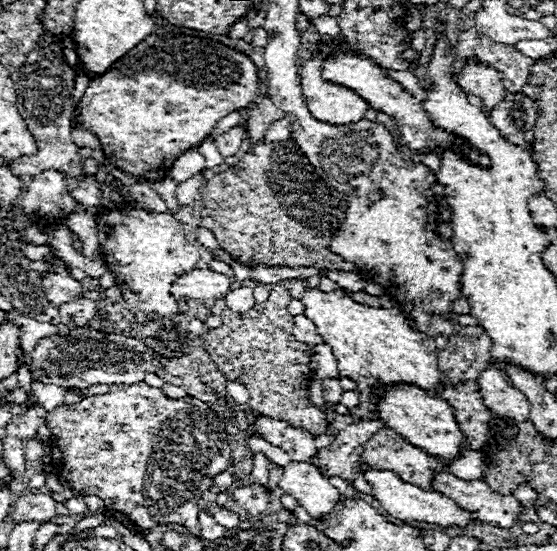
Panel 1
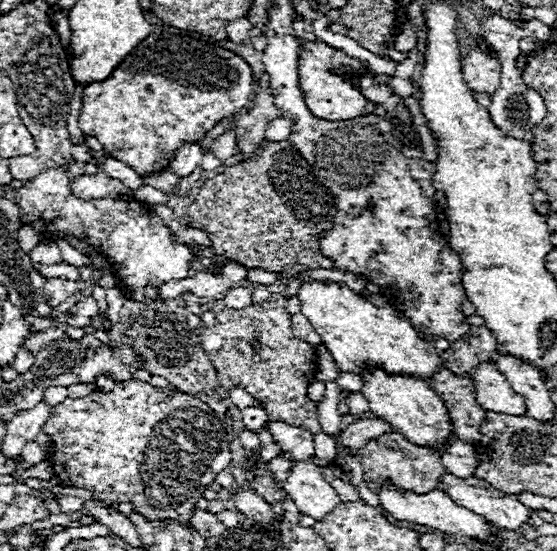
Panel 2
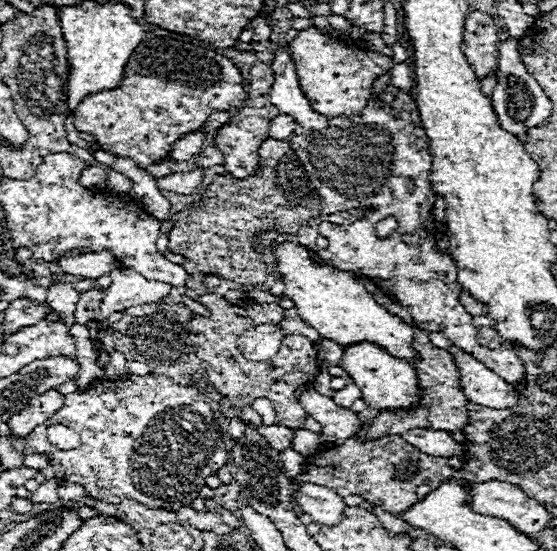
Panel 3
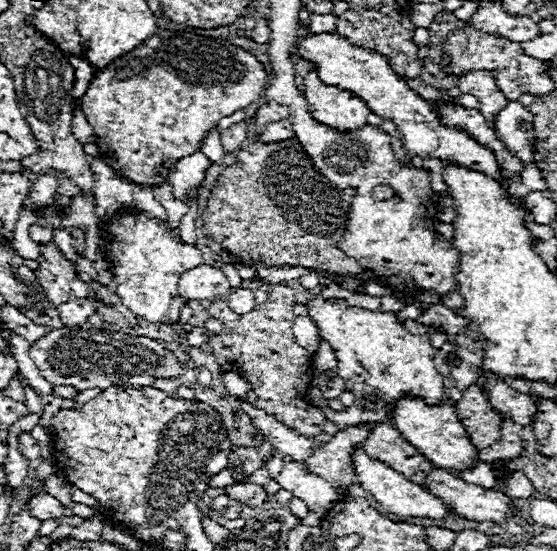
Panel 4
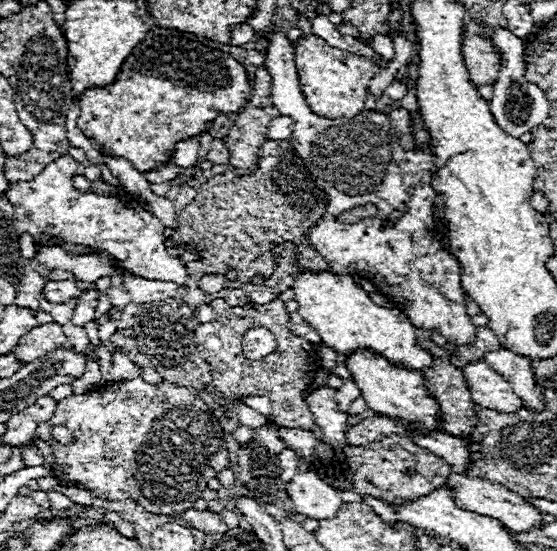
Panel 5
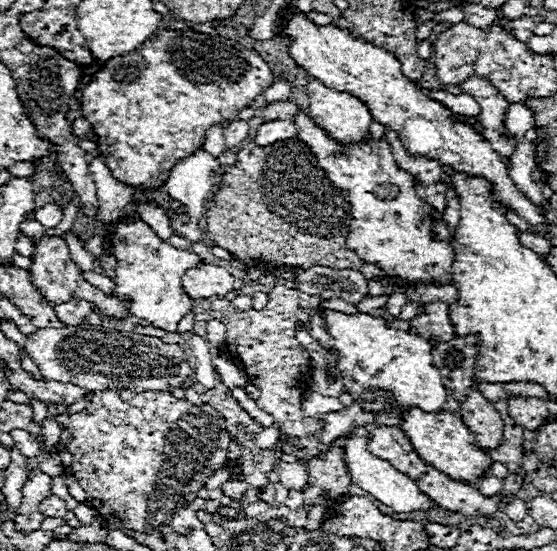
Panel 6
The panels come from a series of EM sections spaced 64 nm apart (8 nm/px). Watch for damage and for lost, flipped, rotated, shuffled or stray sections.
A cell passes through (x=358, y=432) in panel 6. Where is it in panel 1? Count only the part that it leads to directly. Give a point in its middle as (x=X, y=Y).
(x=406, y=502)

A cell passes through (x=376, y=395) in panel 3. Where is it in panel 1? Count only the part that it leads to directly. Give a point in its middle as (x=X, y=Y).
(x=425, y=419)

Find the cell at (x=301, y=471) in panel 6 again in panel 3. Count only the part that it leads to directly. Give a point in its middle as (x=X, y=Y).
(x=319, y=502)

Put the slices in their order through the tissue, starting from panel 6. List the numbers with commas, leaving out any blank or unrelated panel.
6, 4, 1, 2, 5, 3

